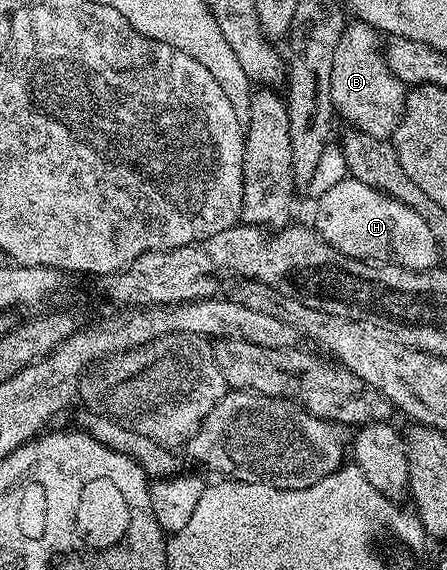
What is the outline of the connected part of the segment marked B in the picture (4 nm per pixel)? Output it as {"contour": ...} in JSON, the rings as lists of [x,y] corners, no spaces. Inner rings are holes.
{"contour":[[[352,21],[345,26],[338,49],[334,49],[334,65],[330,65],[330,97],[335,114],[352,123],[348,125],[355,130],[370,137],[391,140],[404,115],[406,85],[390,73],[380,39],[378,32],[365,23]]]}

